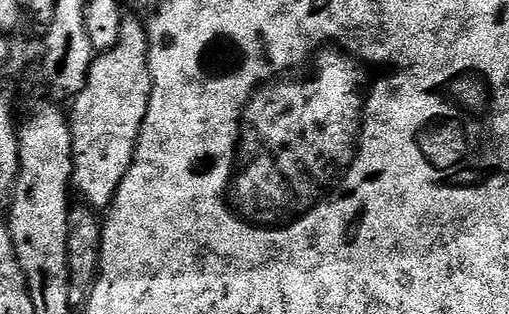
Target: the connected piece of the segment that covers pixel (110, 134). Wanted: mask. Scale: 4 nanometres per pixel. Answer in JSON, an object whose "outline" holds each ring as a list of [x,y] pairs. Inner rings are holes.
{"outline":[[[126,16],[121,22],[121,31],[119,33],[119,43],[113,49],[106,49],[98,52],[93,58],[89,74],[85,80],[85,85],[72,98],[73,113],[68,114],[69,130],[73,136],[73,180],[71,182],[72,188],[75,190],[82,202],[88,204],[89,208],[94,211],[105,211],[110,208],[117,194],[119,183],[123,183],[123,179],[127,175],[127,171],[133,162],[133,156],[137,154],[137,140],[141,134],[141,128],[145,125],[145,116],[149,110],[149,97],[153,94],[153,80],[151,79],[151,67],[149,66],[149,31],[144,20],[136,21],[135,18]]]}

